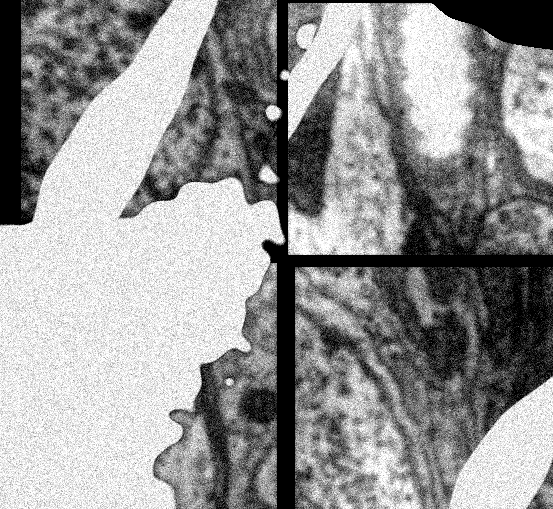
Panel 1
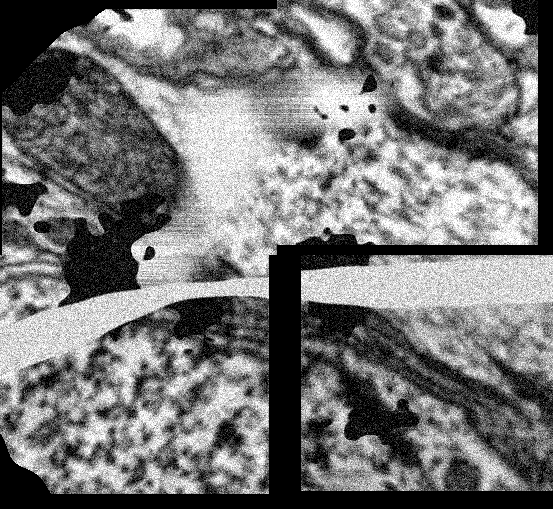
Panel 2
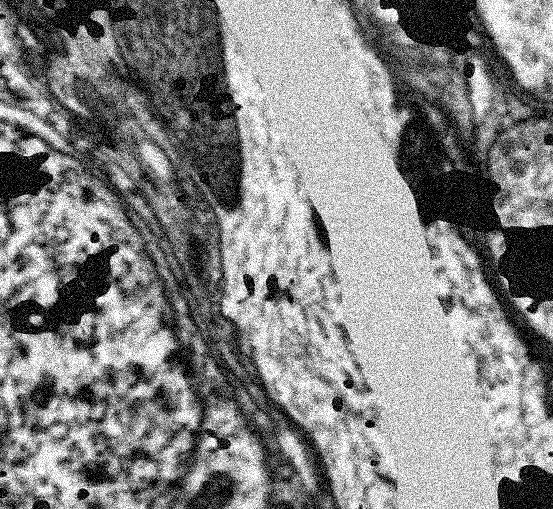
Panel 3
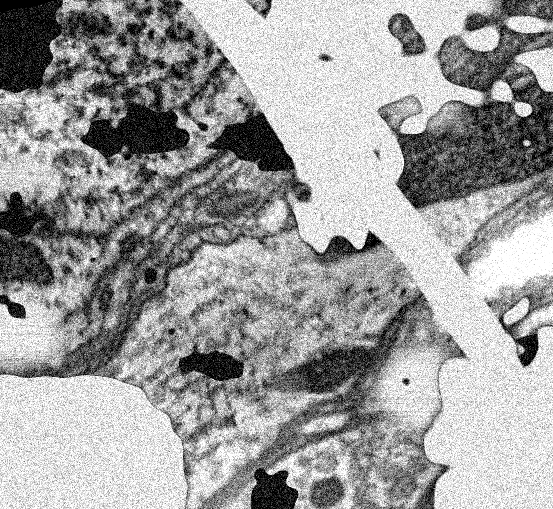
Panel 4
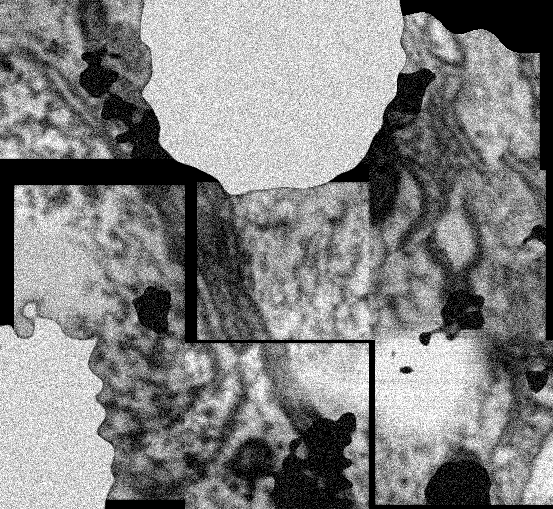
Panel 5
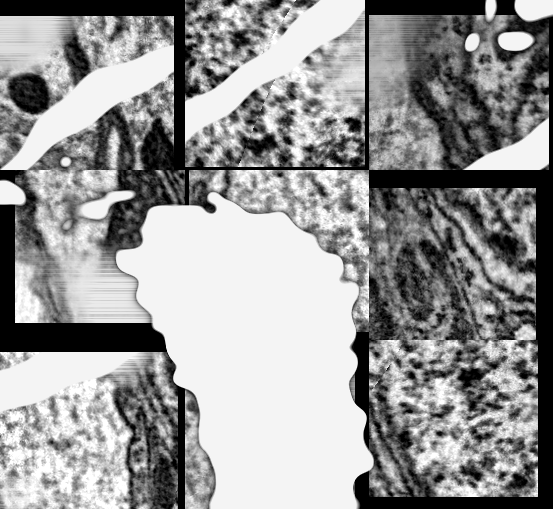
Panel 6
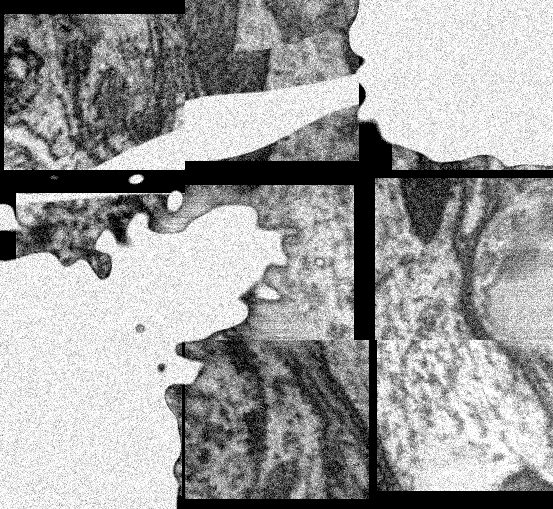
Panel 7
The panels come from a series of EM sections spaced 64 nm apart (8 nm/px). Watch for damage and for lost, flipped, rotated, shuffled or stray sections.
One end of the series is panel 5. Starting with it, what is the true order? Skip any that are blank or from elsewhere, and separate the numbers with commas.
5, 2, 7, 3, 6, 4, 1

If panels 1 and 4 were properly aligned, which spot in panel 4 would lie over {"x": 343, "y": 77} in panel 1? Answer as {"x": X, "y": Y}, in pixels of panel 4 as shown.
{"x": 482, "y": 192}

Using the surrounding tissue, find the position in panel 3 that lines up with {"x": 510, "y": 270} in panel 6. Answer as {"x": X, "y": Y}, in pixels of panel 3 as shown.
{"x": 10, "y": 119}

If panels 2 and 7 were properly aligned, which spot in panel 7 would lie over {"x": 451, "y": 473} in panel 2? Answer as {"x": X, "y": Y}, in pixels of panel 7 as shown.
{"x": 285, "y": 467}

